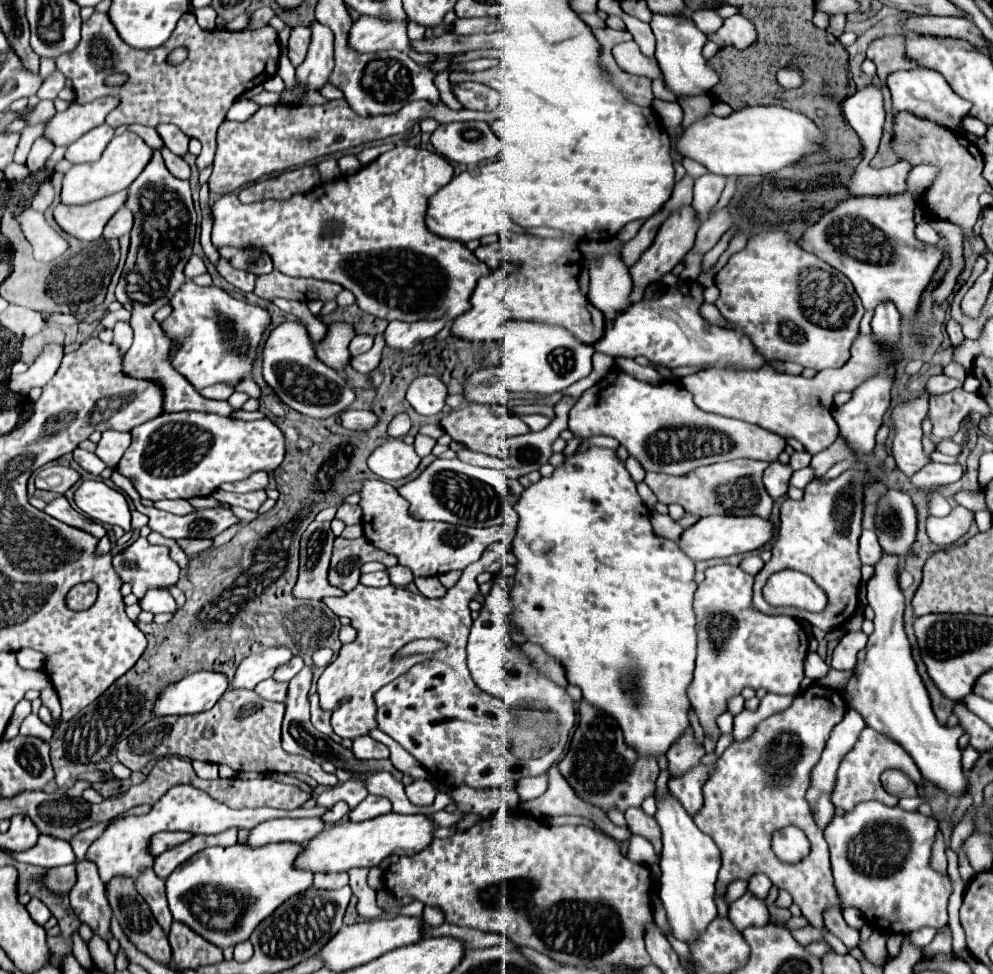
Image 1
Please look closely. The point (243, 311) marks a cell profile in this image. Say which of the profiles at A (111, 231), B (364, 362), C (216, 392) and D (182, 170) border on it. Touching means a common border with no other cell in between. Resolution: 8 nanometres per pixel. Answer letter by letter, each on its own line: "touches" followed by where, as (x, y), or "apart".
A: apart
B: apart
C: touches (214, 384)
D: apart

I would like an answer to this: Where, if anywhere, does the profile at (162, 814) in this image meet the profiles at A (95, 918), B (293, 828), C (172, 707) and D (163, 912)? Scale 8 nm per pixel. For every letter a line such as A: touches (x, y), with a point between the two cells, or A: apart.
A: touches (97, 871)
B: touches (283, 817)
C: apart
D: touches (142, 873)

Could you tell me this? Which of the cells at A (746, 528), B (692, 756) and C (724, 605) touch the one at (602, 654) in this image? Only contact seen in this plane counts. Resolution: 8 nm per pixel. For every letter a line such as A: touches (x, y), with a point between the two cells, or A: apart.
A: touches (684, 553)
B: touches (677, 741)
C: touches (696, 648)

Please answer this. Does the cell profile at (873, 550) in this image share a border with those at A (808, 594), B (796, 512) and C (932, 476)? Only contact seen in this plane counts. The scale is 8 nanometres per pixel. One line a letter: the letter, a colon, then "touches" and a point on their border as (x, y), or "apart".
A: apart
B: touches (857, 547)
C: apart

